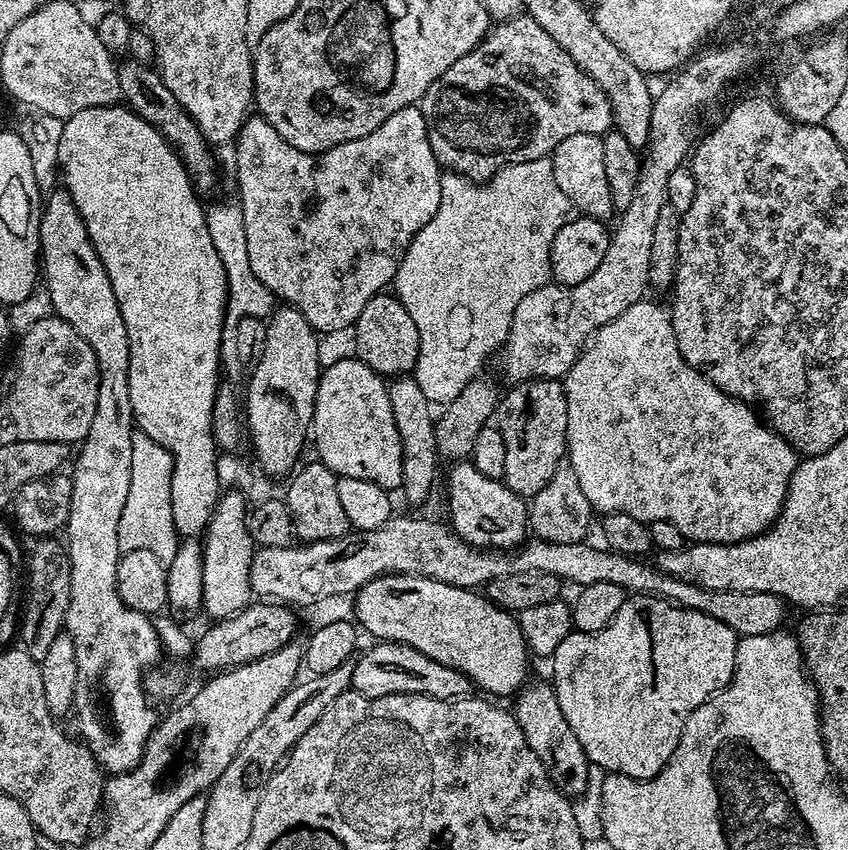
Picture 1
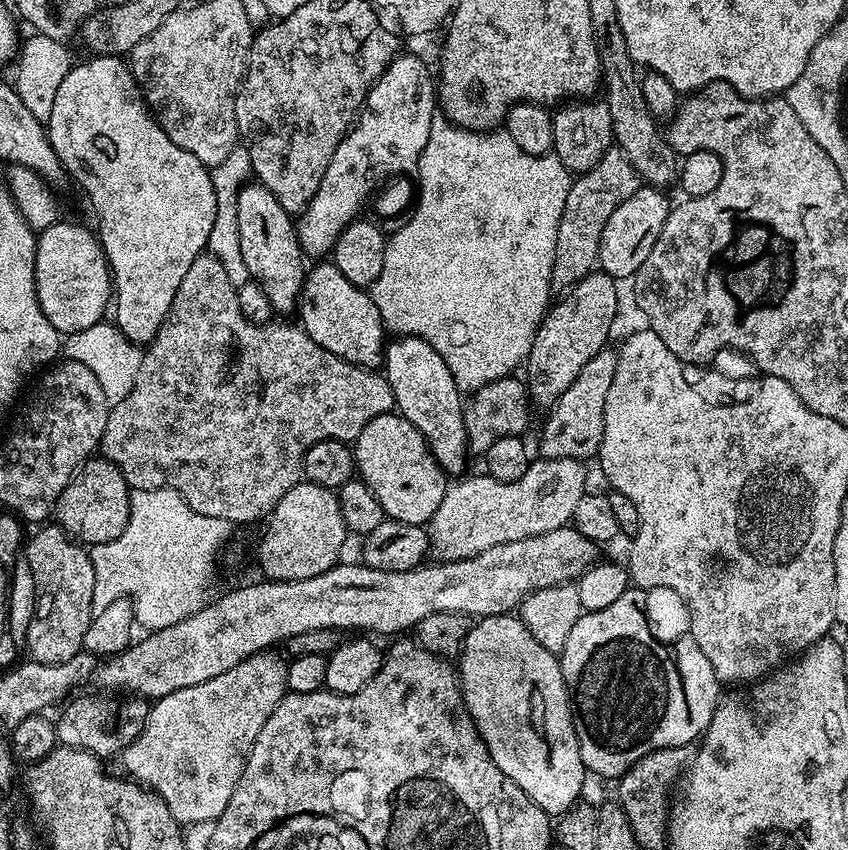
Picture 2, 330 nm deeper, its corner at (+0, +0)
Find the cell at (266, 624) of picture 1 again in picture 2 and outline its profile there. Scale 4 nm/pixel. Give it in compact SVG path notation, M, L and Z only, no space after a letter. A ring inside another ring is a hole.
M84 696L72 701L55 719L56 739L61 747L86 749L101 758L123 751L137 737L145 718L149 703L140 698L130 698L121 708L113 708L102 698Z

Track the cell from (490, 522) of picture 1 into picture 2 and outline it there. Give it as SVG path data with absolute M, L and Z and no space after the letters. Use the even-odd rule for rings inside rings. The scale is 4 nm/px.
M396 336L387 341L384 349L382 375L396 399L395 411L420 431L440 469L449 477L459 477L470 459L464 421L465 401L454 382L454 374L450 374L450 366L442 362L442 354L438 354L430 342L417 336Z

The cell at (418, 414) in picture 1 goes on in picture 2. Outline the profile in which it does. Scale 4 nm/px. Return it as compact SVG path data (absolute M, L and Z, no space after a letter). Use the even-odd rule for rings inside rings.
M313 264L316 265L307 269L304 287L300 289L299 327L303 328L310 338L314 338L318 346L330 350L330 354L338 354L338 358L360 368L379 369L384 363L386 329L378 314L378 306L374 306L372 301L371 291L354 286L354 282L348 281L336 264Z

